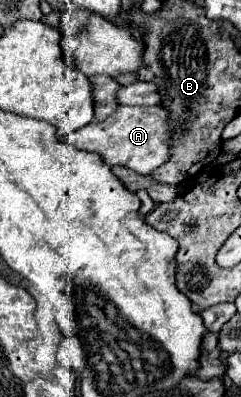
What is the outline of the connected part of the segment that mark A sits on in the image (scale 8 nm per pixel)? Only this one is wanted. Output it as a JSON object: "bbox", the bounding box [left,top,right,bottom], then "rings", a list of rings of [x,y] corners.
{"bbox":[63,106,171,174],"rings":[[[119,106],[105,122],[91,122],[87,126],[83,126],[81,130],[69,134],[63,138],[63,142],[79,148],[79,150],[87,150],[87,152],[95,152],[99,154],[105,164],[109,166],[127,166],[129,170],[135,170],[139,174],[151,174],[151,170],[159,168],[163,162],[167,162],[169,158],[169,146],[167,142],[171,140],[171,126],[167,122],[167,110],[161,106]]]}

